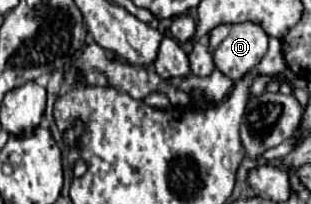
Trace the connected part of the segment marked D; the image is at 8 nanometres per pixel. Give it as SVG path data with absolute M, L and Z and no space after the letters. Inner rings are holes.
M252 21L218 25L208 33L208 37L214 65L232 81L246 75L268 49L268 35Z

